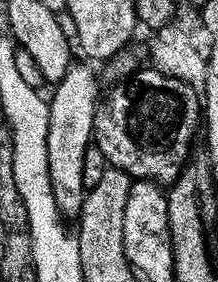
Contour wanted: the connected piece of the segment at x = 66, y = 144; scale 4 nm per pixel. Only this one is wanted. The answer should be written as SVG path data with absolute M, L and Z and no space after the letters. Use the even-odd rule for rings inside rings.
M72 63L71 69L54 85L55 93L49 96L49 138L47 157L49 158L49 182L53 186L53 198L60 213L67 218L78 217L85 189L81 178L81 166L85 166L85 150L92 147L93 118L101 99L99 84L90 63Z

